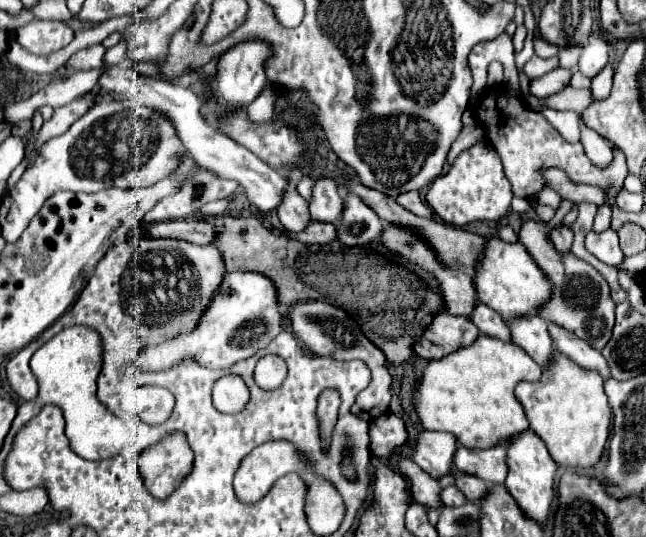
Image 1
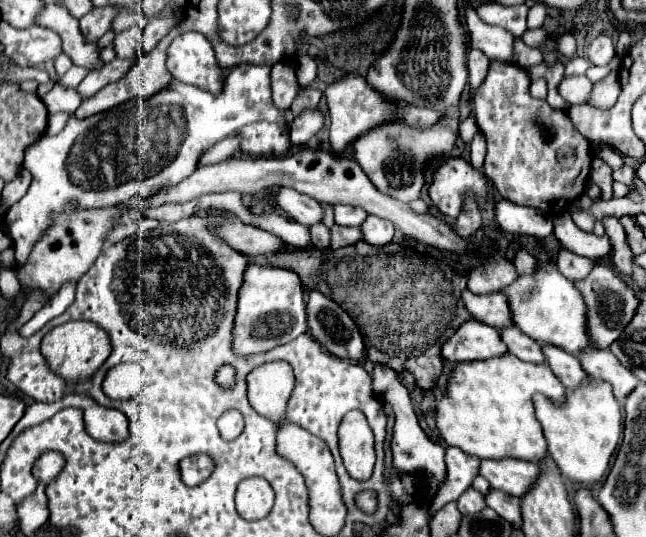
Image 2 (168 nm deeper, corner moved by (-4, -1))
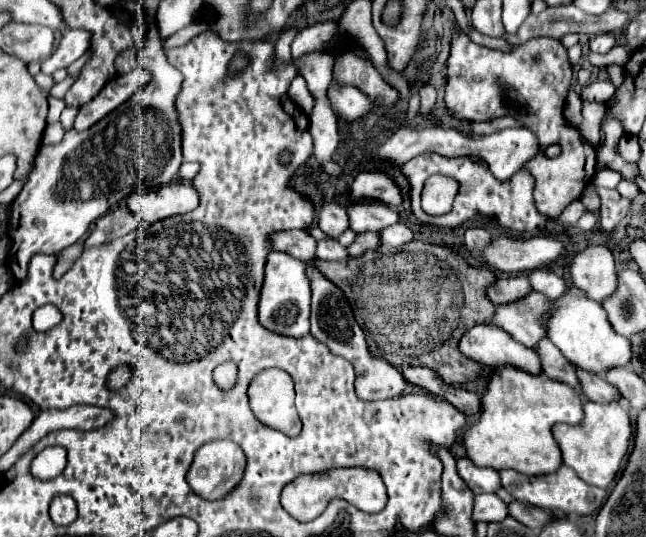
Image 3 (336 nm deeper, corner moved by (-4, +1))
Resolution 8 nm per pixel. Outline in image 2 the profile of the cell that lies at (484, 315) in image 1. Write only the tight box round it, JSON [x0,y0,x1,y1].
[501,326,545,364]

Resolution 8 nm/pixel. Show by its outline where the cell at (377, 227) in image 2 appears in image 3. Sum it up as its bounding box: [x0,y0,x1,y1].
[379,222,413,246]

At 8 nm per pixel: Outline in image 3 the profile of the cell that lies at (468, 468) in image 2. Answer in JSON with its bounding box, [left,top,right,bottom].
[457,458,501,494]

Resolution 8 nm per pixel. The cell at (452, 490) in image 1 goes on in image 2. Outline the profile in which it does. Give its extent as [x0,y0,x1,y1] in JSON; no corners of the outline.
[457,488,487,516]

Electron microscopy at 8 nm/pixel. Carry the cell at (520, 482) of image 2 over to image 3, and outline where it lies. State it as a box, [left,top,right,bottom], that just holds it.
[499,464,607,516]

